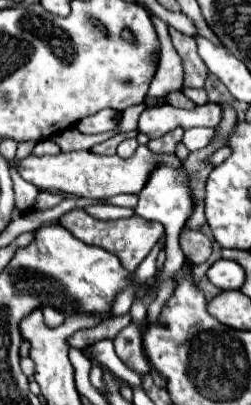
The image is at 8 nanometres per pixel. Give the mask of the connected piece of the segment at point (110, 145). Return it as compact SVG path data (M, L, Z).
M120 133L114 135L104 143L99 145L100 154L113 155L116 154L117 146L125 139L129 137L129 133Z

